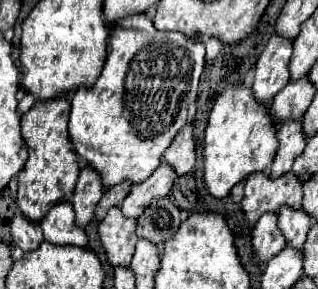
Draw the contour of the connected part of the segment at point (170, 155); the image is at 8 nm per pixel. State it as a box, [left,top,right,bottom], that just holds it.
[164,122,196,176]

